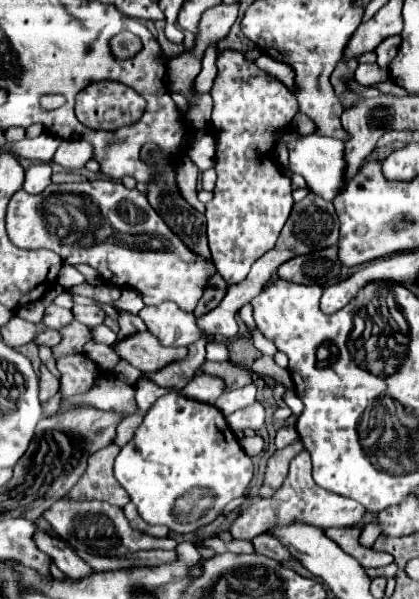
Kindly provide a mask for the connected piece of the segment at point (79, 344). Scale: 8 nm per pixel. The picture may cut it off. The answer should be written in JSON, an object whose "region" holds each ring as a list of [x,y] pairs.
{"region":[[[77,321],[63,327],[61,335],[63,335],[63,341],[57,347],[53,347],[55,357],[57,355],[67,355],[67,353],[81,353],[83,345],[87,341],[91,341],[89,327],[81,327],[81,323],[77,323]]]}

